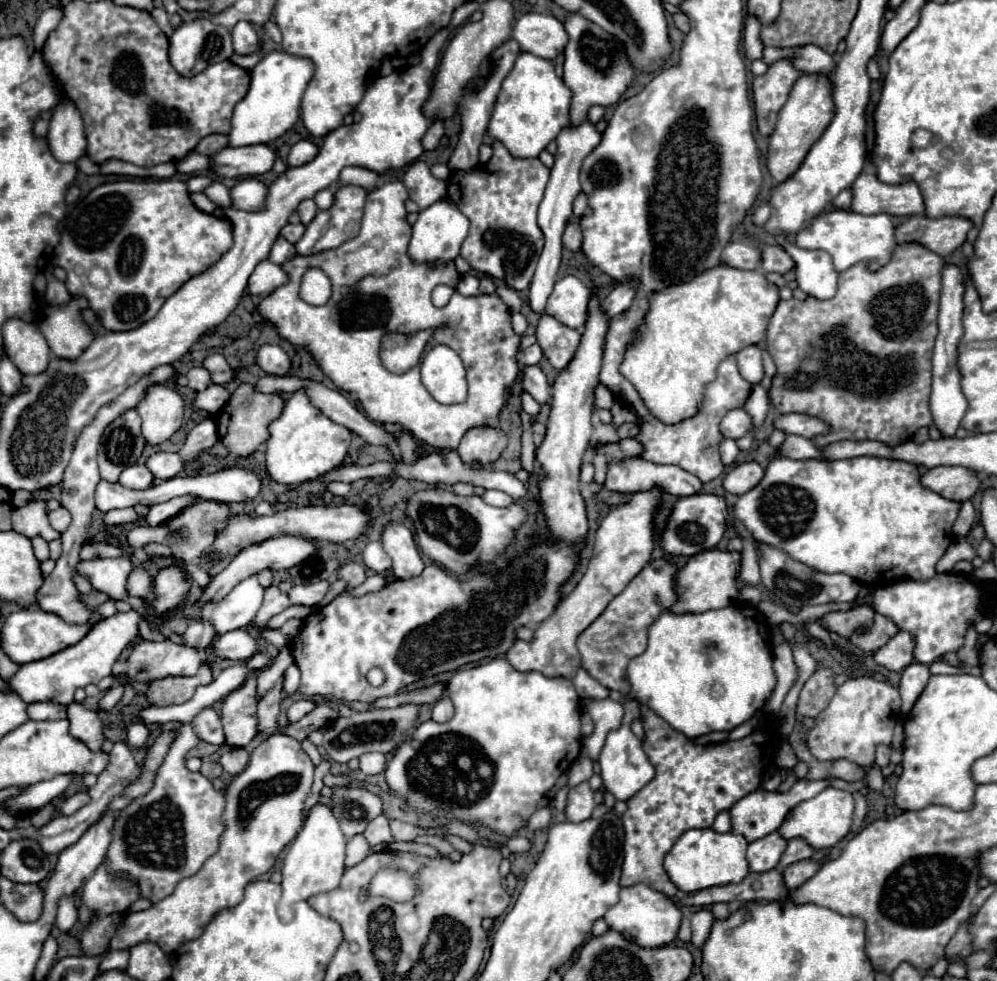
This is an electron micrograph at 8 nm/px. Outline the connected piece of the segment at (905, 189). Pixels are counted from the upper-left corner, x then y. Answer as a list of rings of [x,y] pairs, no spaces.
[[[859,173],[851,185],[851,211],[861,215],[889,213],[889,215],[921,215],[925,211],[923,197],[917,185],[881,183],[873,173]]]

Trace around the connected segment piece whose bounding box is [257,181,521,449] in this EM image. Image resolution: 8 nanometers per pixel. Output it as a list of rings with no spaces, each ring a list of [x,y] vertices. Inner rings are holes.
[[[401,181],[373,189],[367,195],[359,235],[337,249],[315,255],[295,255],[285,261],[281,267],[289,281],[269,293],[257,305],[257,311],[277,327],[283,339],[293,345],[303,345],[339,389],[355,393],[365,413],[375,423],[397,423],[431,449],[455,449],[473,425],[497,423],[511,387],[519,377],[515,353],[519,351],[521,337],[513,333],[511,313],[495,293],[463,297],[455,291],[443,309],[437,309],[431,303],[433,289],[437,285],[449,285],[455,289],[459,273],[453,261],[427,265],[415,263],[407,255],[411,239],[411,225],[405,221],[407,199],[409,195]],[[309,267],[323,269],[333,283],[333,295],[321,307],[309,305],[299,297],[301,277]],[[383,299],[387,303],[385,327]],[[423,329],[433,329],[425,351],[437,343],[445,343],[461,355],[469,385],[463,403],[443,405],[435,401],[421,383],[419,365],[405,375],[389,373],[383,367],[379,357],[383,331],[411,335]]]

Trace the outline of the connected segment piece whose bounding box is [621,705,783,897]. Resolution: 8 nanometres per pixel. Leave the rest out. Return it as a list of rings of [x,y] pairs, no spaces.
[[[639,705],[645,727],[643,751],[655,767],[655,777],[631,799],[623,813],[625,827],[625,861],[621,887],[647,883],[669,897],[675,897],[677,887],[671,883],[663,859],[673,843],[689,829],[707,829],[713,825],[717,813],[731,809],[739,799],[759,789],[763,775],[773,765],[775,751],[783,741],[779,729],[771,719],[761,719],[753,733],[737,741],[723,741],[717,745],[697,745],[693,739],[673,729],[647,705]]]

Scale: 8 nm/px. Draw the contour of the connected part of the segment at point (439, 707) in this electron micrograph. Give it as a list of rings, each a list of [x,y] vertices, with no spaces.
[[[443,695],[441,699],[435,701],[435,705],[433,705],[433,721],[445,723],[445,721],[449,721],[453,717],[453,713],[455,713],[455,709],[453,709],[453,703],[451,703],[451,699],[447,695]]]

